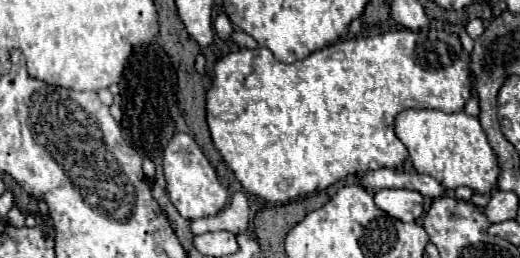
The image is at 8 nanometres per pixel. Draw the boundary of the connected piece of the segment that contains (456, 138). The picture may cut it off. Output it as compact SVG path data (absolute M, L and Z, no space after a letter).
M403 110L395 118L395 134L405 144L409 160L419 174L433 176L447 190L469 186L473 192L491 192L497 182L499 166L487 136L475 116L465 112L445 114L441 110Z

